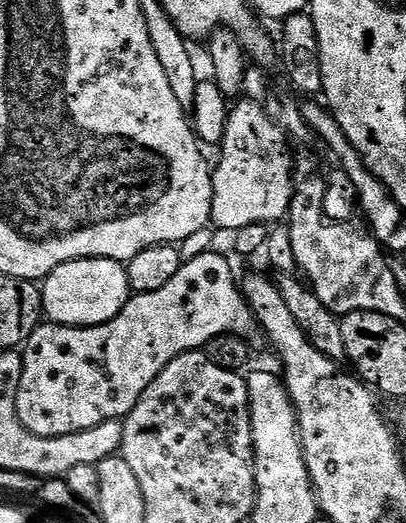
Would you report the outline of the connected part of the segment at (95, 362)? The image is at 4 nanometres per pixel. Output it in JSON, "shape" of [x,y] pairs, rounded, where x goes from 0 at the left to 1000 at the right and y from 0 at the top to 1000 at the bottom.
{"shape":[[[539,480],[500,484],[488,495],[451,501],[438,526],[389,556],[318,566],[296,600],[259,621],[91,621],[54,662],[54,725],[39,757],[44,801],[64,824],[96,836],[150,836],[241,816],[241,809],[298,803],[431,683],[500,669],[517,648],[559,637],[608,646],[618,629],[626,629],[621,589],[601,570],[586,530],[581,537],[571,524],[569,503]]]}

